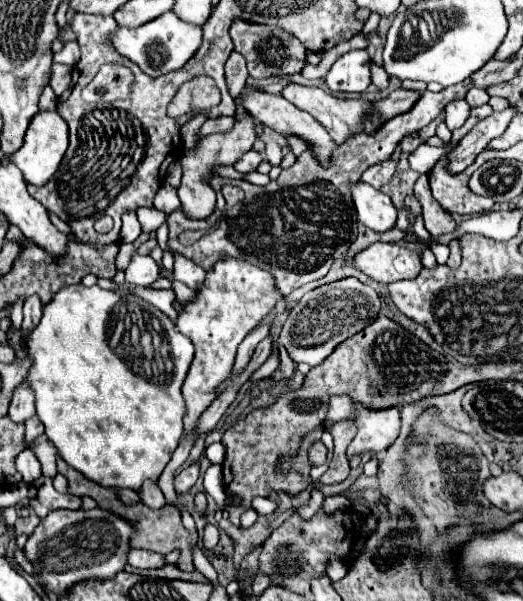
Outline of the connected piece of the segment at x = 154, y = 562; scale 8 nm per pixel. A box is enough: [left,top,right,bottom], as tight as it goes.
[127,550,165,568]

